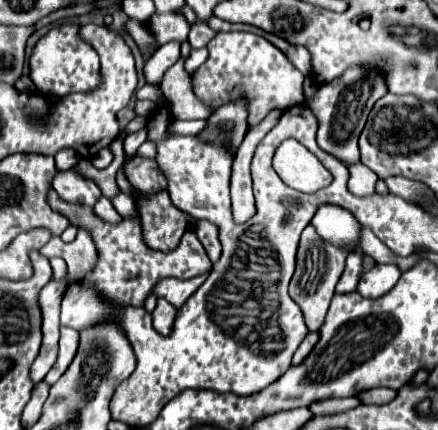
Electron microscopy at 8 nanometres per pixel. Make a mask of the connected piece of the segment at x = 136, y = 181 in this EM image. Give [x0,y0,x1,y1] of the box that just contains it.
[125,156,167,194]

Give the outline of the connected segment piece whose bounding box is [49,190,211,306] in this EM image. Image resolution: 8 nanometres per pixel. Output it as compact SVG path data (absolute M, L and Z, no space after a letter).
M55 190L49 192L49 202L51 208L65 214L73 226L83 226L87 228L93 238L95 246L99 250L99 262L95 270L91 270L83 282L93 284L103 296L109 300L115 300L119 304L131 304L131 306L143 306L147 294L155 286L159 278L195 278L201 274L207 274L211 270L211 260L205 254L205 248L195 236L195 230L187 230L179 242L179 246L171 252L161 252L161 250L151 250L143 242L143 232L139 222L135 220L123 220L121 224L113 226L103 222L93 214L93 208L83 208L83 206L73 206L67 202L61 202L61 198L55 194Z

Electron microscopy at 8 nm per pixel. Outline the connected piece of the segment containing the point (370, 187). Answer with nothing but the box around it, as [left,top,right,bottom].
[349,162,377,196]

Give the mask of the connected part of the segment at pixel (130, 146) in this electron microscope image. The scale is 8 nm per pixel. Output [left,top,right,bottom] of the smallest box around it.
[127,128,147,156]

